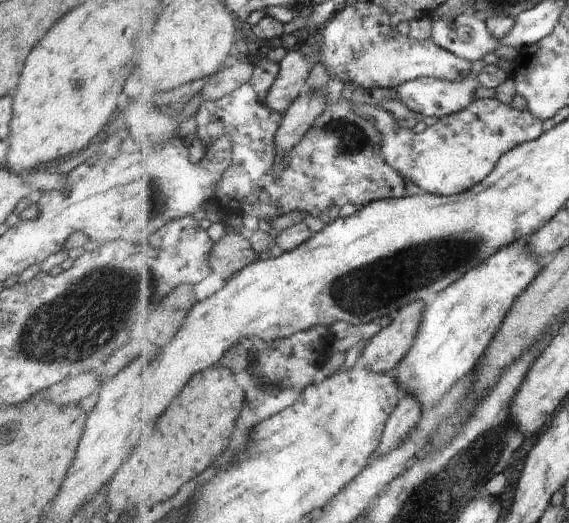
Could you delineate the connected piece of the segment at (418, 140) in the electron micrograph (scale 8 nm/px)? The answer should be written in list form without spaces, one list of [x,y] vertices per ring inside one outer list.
[[[476,99],[466,110],[444,117],[422,134],[403,128],[392,111],[369,104],[357,104],[357,112],[373,120],[384,135],[385,159],[405,180],[411,180],[425,193],[459,195],[484,182],[509,152],[544,136],[543,122],[530,111],[520,112],[498,100]]]

